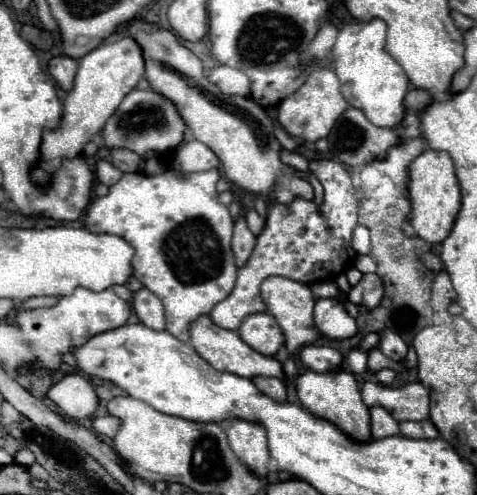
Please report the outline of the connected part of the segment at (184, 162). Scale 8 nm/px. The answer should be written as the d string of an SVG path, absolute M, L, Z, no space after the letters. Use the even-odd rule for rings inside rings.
M191 139L183 147L177 149L173 157L173 165L181 171L187 173L197 173L197 171L207 171L219 165L219 157L201 141Z

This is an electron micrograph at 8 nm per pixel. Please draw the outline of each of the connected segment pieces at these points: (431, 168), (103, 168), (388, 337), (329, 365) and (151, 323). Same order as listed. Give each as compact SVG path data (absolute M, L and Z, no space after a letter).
M435 149L423 151L409 167L409 195L411 195L413 209L407 221L417 233L417 237L429 243L443 243L449 231L453 229L455 217L461 209L461 189L455 177L451 155Z
M97 161L97 179L99 183L105 183L105 185L113 185L121 179L121 171L117 167L113 167L109 161Z
M383 329L383 331L381 331L379 349L381 349L389 359L395 359L395 361L405 359L405 355L407 355L407 345L405 345L405 341L403 341L397 333L393 333L391 329Z
M307 345L301 349L299 357L307 369L317 373L325 373L325 369L337 369L337 365L341 365L339 351L325 345Z
M143 287L133 293L133 311L143 325L155 331L165 329L165 313L163 313L161 299L155 293L151 293L149 289Z

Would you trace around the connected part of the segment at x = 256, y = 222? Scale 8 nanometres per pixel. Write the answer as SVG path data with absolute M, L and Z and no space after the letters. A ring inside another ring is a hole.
M251 209L249 213L247 213L247 225L249 225L249 229L257 235L261 229L263 229L263 225L265 225L265 219L255 211L255 209Z

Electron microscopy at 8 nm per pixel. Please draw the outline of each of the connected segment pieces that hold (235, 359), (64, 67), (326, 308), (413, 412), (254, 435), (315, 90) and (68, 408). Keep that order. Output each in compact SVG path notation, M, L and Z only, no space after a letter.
M201 315L199 319L195 319L191 323L191 345L195 347L195 351L205 359L209 361L209 365L213 365L215 369L225 369L229 373L237 373L241 377L257 377L257 375L265 375L265 377L285 377L283 375L283 369L281 369L281 363L273 357L265 357L261 353L257 353L255 349L251 349L249 345L245 345L245 341L241 341L239 333L237 331L231 331L231 329L223 329L219 325L215 325L211 321L209 315Z
M65 55L53 57L49 61L49 73L55 77L55 81L61 89L69 91L73 87L73 77L77 73L77 59L71 59Z
M345 295L335 299L317 299L315 303L315 325L331 339L345 339L357 333L355 319L345 309Z
M365 383L361 395L369 409L379 405L397 421L423 421L429 417L429 389L421 383L409 383L399 389L381 383Z
M237 419L221 421L221 429L225 429L229 445L233 453L239 457L239 461L247 469L251 469L259 479L265 479L267 463L269 463L265 429L261 429L261 425L253 425L249 421L237 421Z
M317 67L307 75L303 85L293 95L289 95L287 99L283 99L279 103L279 107L277 107L279 119L277 121L279 121L279 125L283 125L283 129L289 135L315 143L329 135L333 121L337 121L337 117L345 109L347 109L347 101L341 95L341 83L337 81L337 75L331 71L331 67Z
M65 375L47 395L55 405L63 409L65 415L75 419L87 419L97 409L97 395L95 389L87 379L81 375Z

